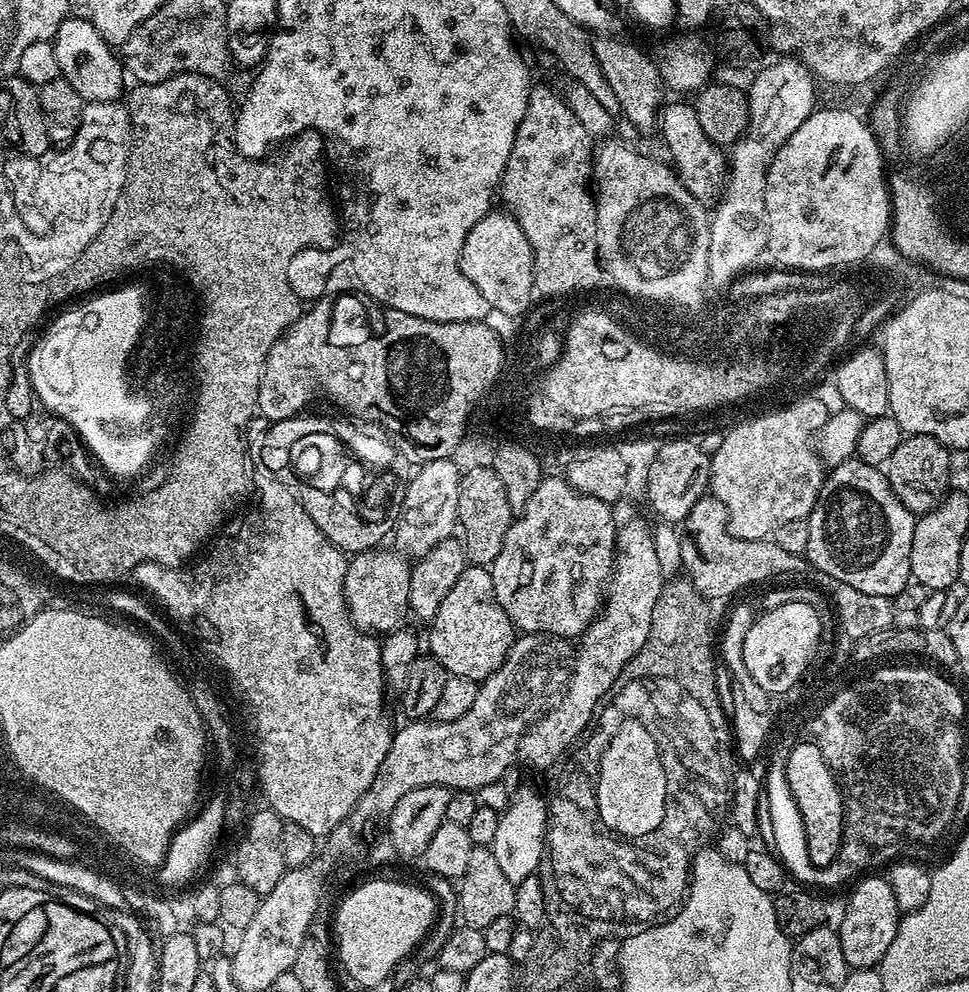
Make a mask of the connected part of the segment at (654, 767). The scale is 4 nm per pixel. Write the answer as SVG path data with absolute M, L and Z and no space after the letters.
M629 733L626 742L620 748L624 766L619 770L607 769L606 784L601 788L594 810L599 823L605 828L617 828L617 831L640 833L656 827L662 816L662 796L664 796L664 777L661 776L656 749L646 735Z

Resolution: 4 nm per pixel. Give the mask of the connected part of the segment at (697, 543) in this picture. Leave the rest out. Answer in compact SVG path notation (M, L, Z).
M705 494L698 498L698 502L694 502L694 510L690 510L686 527L693 549L690 546L682 548L682 568L687 579L709 602L724 600L771 576L780 576L788 571L796 572L802 564L801 557L786 554L786 550L779 549L770 538L748 541L746 538L735 537L728 529L726 506L711 494Z

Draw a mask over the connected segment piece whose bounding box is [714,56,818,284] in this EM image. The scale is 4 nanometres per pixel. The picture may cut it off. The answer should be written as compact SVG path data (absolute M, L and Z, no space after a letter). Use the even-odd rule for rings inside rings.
M797 57L786 58L766 67L752 79L751 86L746 90L748 94L748 126L747 130L734 143L730 150L730 161L726 174L724 191L717 207L721 210L718 222L718 236L714 236L714 274L718 282L733 283L742 274L751 271L760 256L767 251L769 227L766 224L765 186L766 174L772 165L778 150L782 148L790 135L798 130L802 122L815 111L816 78L811 68Z

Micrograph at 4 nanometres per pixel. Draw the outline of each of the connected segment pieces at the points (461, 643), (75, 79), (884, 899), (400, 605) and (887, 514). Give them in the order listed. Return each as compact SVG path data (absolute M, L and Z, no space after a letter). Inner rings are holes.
M467 566L462 570L462 574L459 575L458 580L455 582L454 586L451 587L450 592L447 594L446 598L442 599L441 605L438 606L437 613L434 614L432 621L430 623L430 629L428 632L428 640L426 636L426 644L430 647L430 655L435 658L438 662L442 662L442 666L446 669L449 676L461 676L462 678L470 678L477 682L484 681L487 676L494 674L494 670L498 670L498 666L502 666L502 662L506 662L506 654L510 650L512 641L514 639L514 629L510 618L506 614L506 610L502 610L502 606L498 602L498 598L494 594L494 582L492 581L491 571L484 566Z
M72 14L58 26L56 36L51 40L54 55L58 58L61 77L78 90L85 102L119 101L125 91L124 80L120 77L120 60L113 49L100 37L98 30L90 26L81 16ZM120 91L121 96L120 96Z
M865 875L855 881L854 887L856 889L848 900L848 909L845 910L840 924L838 923L842 958L846 958L849 969L875 969L886 954L886 950L890 950L890 942L894 942L894 934L898 934L902 913L894 898L894 890L890 890L888 881L883 875Z
M379 546L353 555L348 560L344 579L344 600L348 603L348 617L352 619L355 628L373 634L393 632L405 623L404 615L407 617L410 612L408 599L412 569L403 555L386 547Z
M853 458L835 465L827 473L816 505L813 506L812 512L807 516L807 522L810 526L810 539L808 545L806 545L806 560L807 563L809 560L816 567L814 569L817 573L828 575L830 578L838 579L840 582L846 582L846 586L854 586L854 590L862 590L862 594L874 594L875 596L887 596L889 598L895 598L912 580L912 571L910 570L910 542L914 542L914 526L916 525L917 517L910 510L906 510L906 506L902 506L902 502L898 502L898 498L890 486L887 475L880 468L870 466L858 458Z

